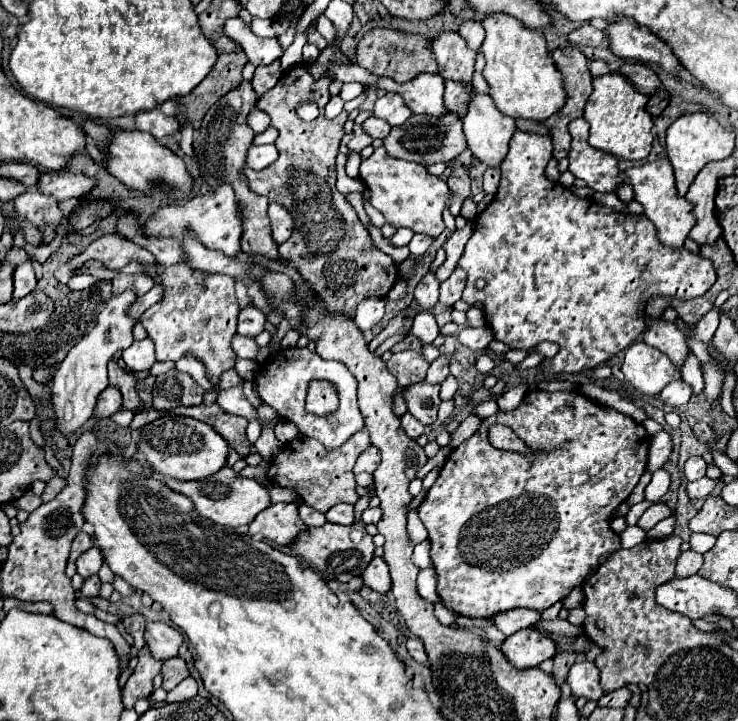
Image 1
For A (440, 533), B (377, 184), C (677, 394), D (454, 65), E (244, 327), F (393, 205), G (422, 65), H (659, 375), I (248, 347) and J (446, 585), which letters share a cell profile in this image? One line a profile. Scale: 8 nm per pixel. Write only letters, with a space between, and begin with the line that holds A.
A J
B F
C
D
E
G
H
I

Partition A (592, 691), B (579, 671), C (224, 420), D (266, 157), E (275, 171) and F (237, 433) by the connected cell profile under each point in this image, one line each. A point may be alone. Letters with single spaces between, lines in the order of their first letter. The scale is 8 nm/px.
A B
C F
D
E

